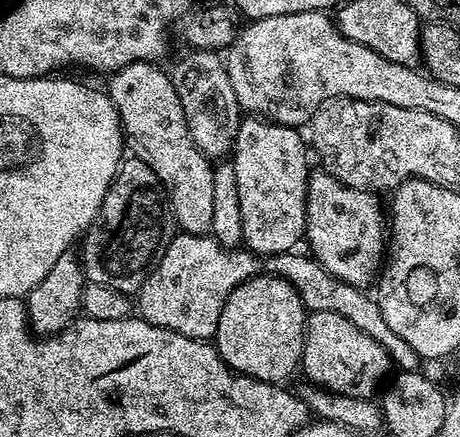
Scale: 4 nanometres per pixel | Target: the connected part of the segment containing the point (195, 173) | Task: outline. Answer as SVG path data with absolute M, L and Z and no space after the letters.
M131 62L126 64L121 68L121 70L111 71L110 77L112 78L106 85L106 93L108 98L114 105L116 105L116 111L120 117L120 125L124 132L124 140L127 149L131 151L135 158L142 160L146 163L158 176L160 185L164 187L167 191L166 197L168 199L168 208L172 211L172 221L183 233L186 234L208 234L212 228L212 221L214 220L214 172L212 171L213 163L210 159L203 154L191 140L190 130L187 128L186 115L183 111L183 106L178 98L177 92L174 90L174 84L172 83L171 77L167 73L164 74L160 71L161 67L159 65L153 64L151 62Z

